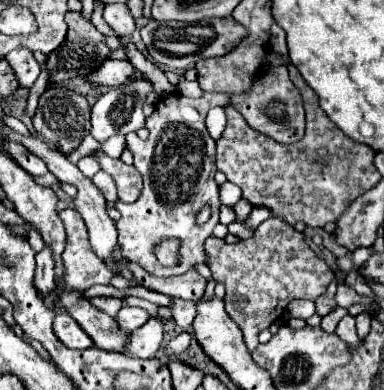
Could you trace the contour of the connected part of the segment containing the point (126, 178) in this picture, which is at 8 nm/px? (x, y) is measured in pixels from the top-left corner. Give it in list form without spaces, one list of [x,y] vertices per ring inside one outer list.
[[[98,150],[98,156],[102,156],[102,170],[106,170],[118,184],[118,198],[122,202],[134,202],[142,192],[142,176],[138,170],[128,168],[122,160],[112,160],[104,152]]]

